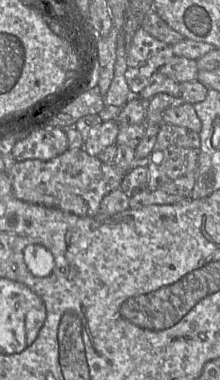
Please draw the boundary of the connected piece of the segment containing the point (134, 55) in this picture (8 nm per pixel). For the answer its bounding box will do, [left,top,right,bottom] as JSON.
[125,26,173,96]

